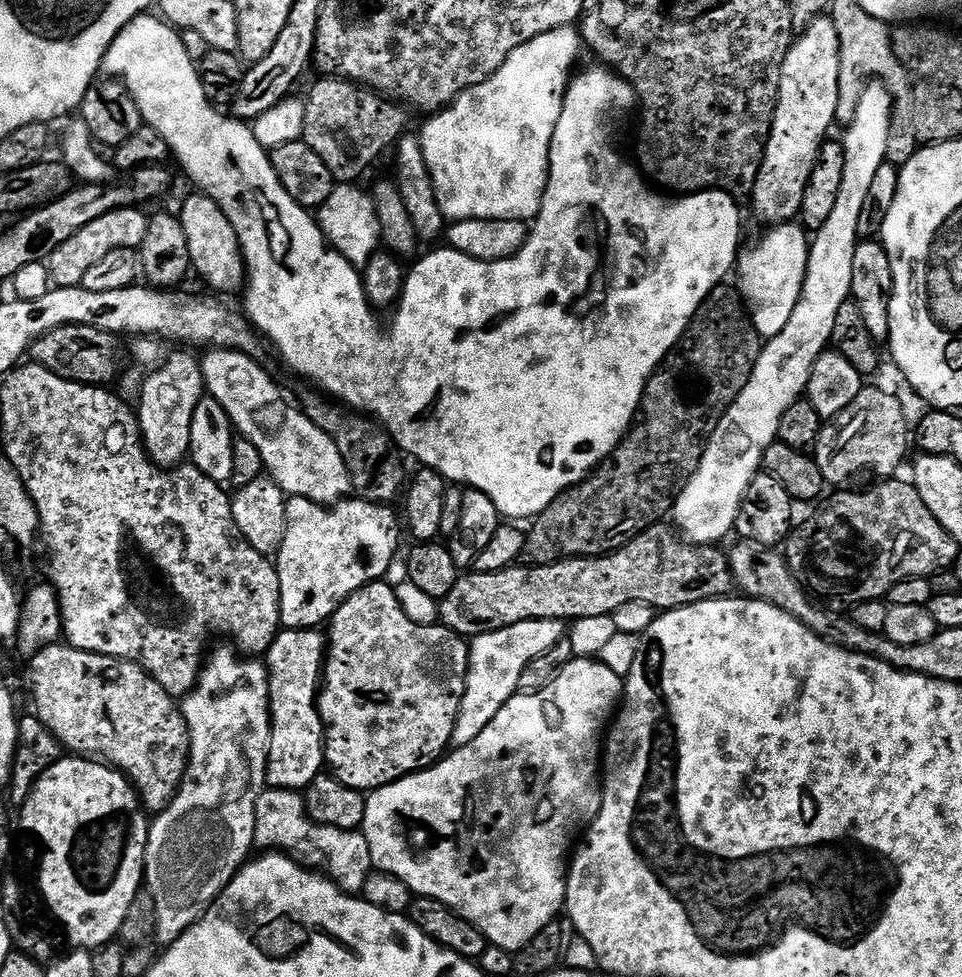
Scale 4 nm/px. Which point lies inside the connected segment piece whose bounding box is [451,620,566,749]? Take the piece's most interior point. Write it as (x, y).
(496, 660)

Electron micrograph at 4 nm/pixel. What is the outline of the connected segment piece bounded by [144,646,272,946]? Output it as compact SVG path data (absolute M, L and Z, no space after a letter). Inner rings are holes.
M232 646L231 648L220 648L216 653L214 652L207 657L206 663L203 665L199 684L196 685L194 691L188 693L182 700L182 715L188 722L188 734L190 737L188 772L184 776L184 782L180 785L180 792L174 798L174 802L170 802L167 810L159 813L151 821L148 830L148 845L146 846L146 858L144 859L144 884L147 892L154 898L154 906L158 914L156 936L158 940L161 940L161 945L164 946L173 944L186 929L192 924L198 923L208 912L209 906L222 895L225 886L248 863L253 855L256 843L256 803L266 790L268 783L268 756L272 753L272 682L268 672L268 665L261 661L259 664L256 661L259 659L256 658L245 658Z

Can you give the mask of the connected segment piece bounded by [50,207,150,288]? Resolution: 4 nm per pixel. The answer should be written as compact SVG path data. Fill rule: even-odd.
M139 207L114 209L114 211L102 215L97 221L82 226L50 257L53 280L51 283L61 288L74 288L83 285L88 271L93 266L98 266L98 262L102 262L102 258L106 258L106 254L114 254L114 250L126 250L127 248L139 249L148 233L150 221L149 213L140 211Z

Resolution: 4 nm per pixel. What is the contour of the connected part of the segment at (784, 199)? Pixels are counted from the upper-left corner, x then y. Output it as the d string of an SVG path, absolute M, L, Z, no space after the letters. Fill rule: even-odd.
M820 15L813 24L801 31L795 37L792 49L788 51L786 62L782 68L782 78L780 79L780 101L776 104L776 118L772 123L772 133L768 136L768 145L764 149L764 162L760 167L760 174L756 179L756 183L750 190L752 200L756 203L756 212L765 220L765 225L775 226L778 224L786 224L795 221L804 210L804 195L806 194L806 186L810 182L810 174L814 174L814 166L820 157L820 151L824 149L826 141L829 139L828 131L831 130L832 124L837 123L836 115L838 114L838 102L840 101L840 70L841 70L841 36L836 28L835 21L831 15Z

